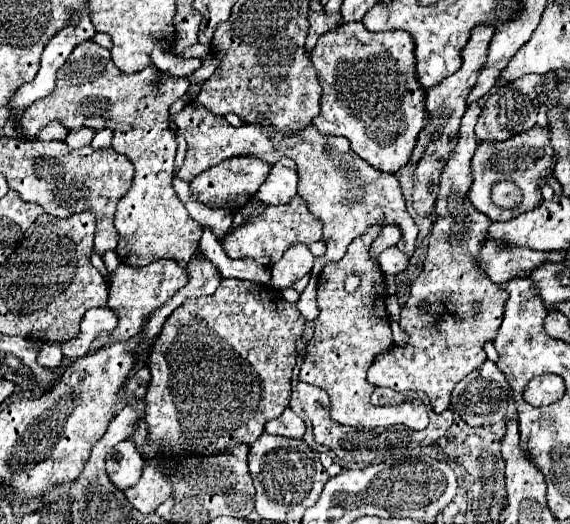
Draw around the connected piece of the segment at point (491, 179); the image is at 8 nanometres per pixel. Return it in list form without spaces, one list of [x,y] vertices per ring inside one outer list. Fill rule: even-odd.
[[[534,127],[522,135],[510,137],[506,141],[482,141],[472,157],[474,181],[468,189],[468,199],[480,213],[488,215],[492,221],[508,221],[542,203],[540,183],[544,183],[544,179],[552,171],[552,167],[554,167],[554,149],[550,145],[548,129]],[[500,181],[512,181],[520,189],[522,203],[516,209],[502,209],[492,203],[492,187]]]

